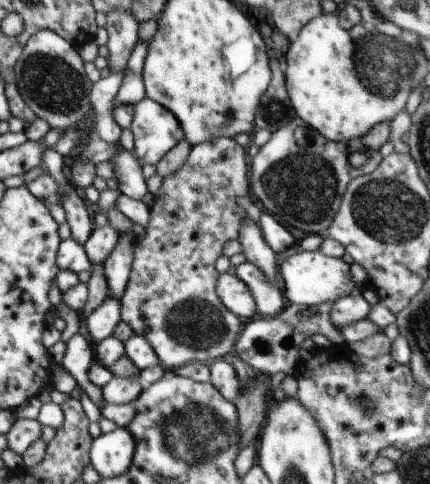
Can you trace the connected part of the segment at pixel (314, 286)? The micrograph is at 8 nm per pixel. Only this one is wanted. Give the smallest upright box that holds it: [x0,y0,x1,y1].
[280,250,361,306]

